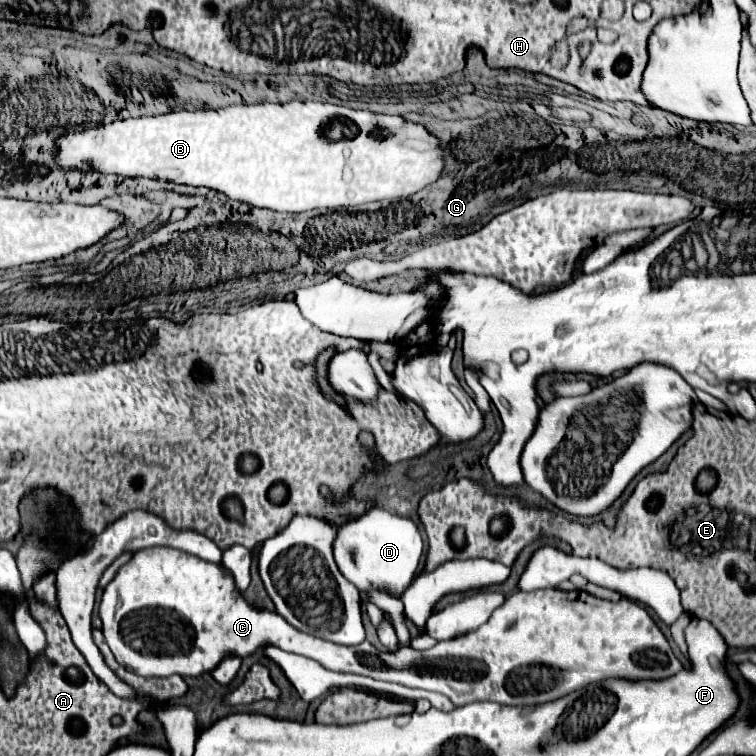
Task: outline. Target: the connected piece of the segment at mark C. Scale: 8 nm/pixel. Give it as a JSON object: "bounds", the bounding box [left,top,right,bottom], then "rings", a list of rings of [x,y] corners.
{"bounds":[100,546,682,706],"rings":[[[154,546],[134,552],[134,556],[118,570],[114,580],[104,588],[100,618],[104,638],[114,658],[120,666],[132,670],[138,676],[200,676],[204,672],[212,672],[224,656],[246,658],[252,656],[258,648],[276,646],[284,652],[312,658],[334,672],[352,672],[374,680],[388,680],[410,688],[440,692],[448,696],[454,706],[466,706],[470,702],[538,706],[568,696],[570,692],[576,692],[588,684],[602,682],[606,678],[664,680],[682,670],[682,664],[674,658],[668,640],[650,618],[646,608],[626,598],[620,598],[618,602],[608,602],[582,590],[516,592],[490,616],[486,624],[482,624],[482,628],[470,634],[462,634],[454,640],[438,642],[434,648],[424,652],[418,652],[414,648],[400,648],[396,654],[392,654],[378,652],[368,640],[358,646],[340,646],[318,636],[300,632],[290,626],[280,614],[250,606],[242,592],[238,592],[232,574],[228,574],[222,566],[166,546]]]}

